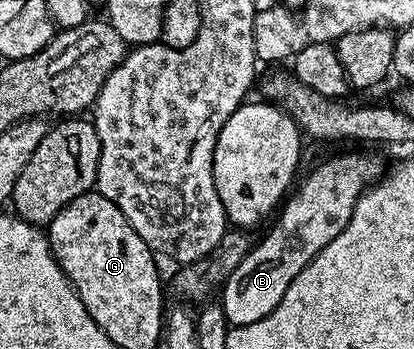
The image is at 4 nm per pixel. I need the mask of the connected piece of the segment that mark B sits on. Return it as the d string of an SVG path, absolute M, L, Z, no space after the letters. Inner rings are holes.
M340 154L337 158L328 158L321 166L314 167L309 172L308 179L301 184L300 191L296 195L293 193L283 203L279 211L280 223L261 242L259 239L253 245L252 251L245 256L242 264L238 264L238 268L234 268L234 272L225 280L222 287L222 305L229 323L232 326L245 326L265 318L276 307L278 300L286 296L286 288L290 288L294 276L298 276L298 272L302 272L302 268L306 268L310 260L314 260L314 256L318 256L318 252L322 252L322 248L326 248L326 244L330 244L330 240L334 240L334 236L338 236L338 232L346 228L366 187L385 177L385 174L386 165L384 166L382 159L367 158L364 154Z

